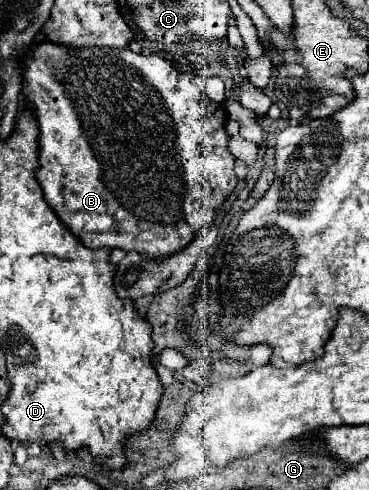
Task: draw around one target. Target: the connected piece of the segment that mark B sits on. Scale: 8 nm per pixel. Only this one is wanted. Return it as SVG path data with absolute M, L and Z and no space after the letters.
M44 39L44 45L30 45L30 49L20 57L22 67L22 93L26 101L30 103L30 109L34 111L34 117L38 121L38 171L36 179L44 191L46 203L56 211L58 219L74 233L82 243L86 243L88 249L122 249L122 251L136 251L144 255L146 259L166 259L184 247L190 245L190 241L196 237L200 229L204 229L208 223L214 221L214 215L218 209L222 209L222 203L228 199L228 195L236 189L238 177L234 173L234 155L228 151L230 135L226 131L226 109L224 103L214 103L208 99L208 95L196 85L196 75L184 75L178 73L170 61L158 57L158 55L140 55L132 53L130 49L112 49L112 47L88 47L88 49L74 49L64 47L58 43L50 43Z

